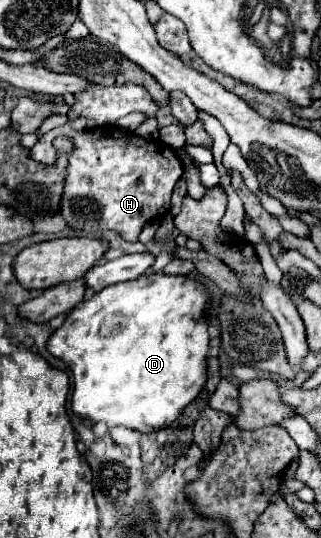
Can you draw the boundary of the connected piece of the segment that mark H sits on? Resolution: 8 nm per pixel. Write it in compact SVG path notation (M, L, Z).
M65 123L45 133L35 143L31 157L37 163L55 163L57 151L53 147L53 139L57 135L69 135L77 141L77 149L69 157L67 175L63 179L59 211L71 229L85 233L117 231L125 241L135 243L145 223L161 219L169 211L173 187L183 175L181 157L169 145L155 139L143 139L117 127L75 131L69 123Z

